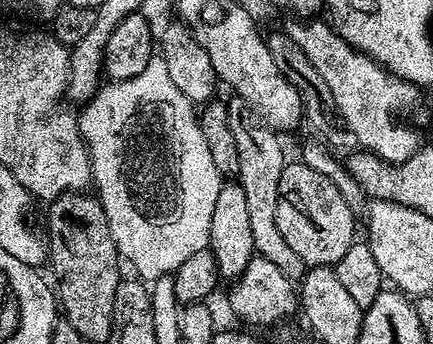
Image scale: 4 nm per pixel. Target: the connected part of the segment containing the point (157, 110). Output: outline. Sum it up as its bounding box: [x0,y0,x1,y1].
[79,57,223,280]

